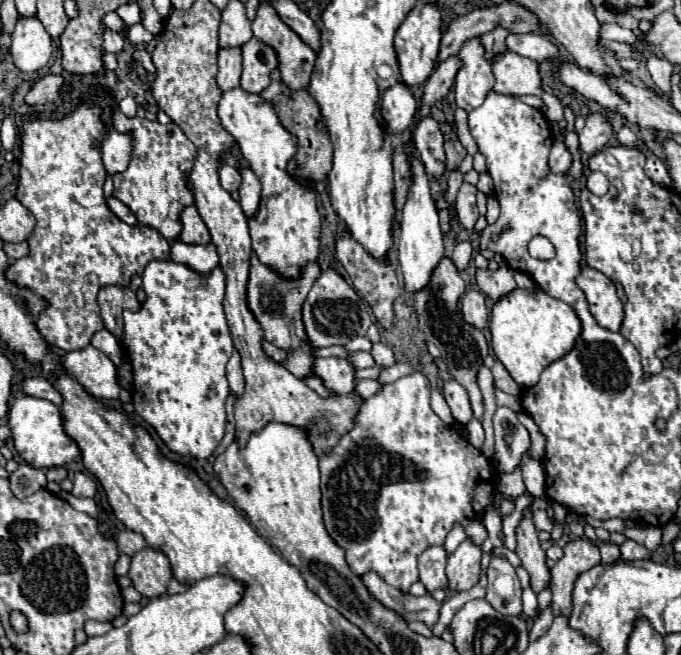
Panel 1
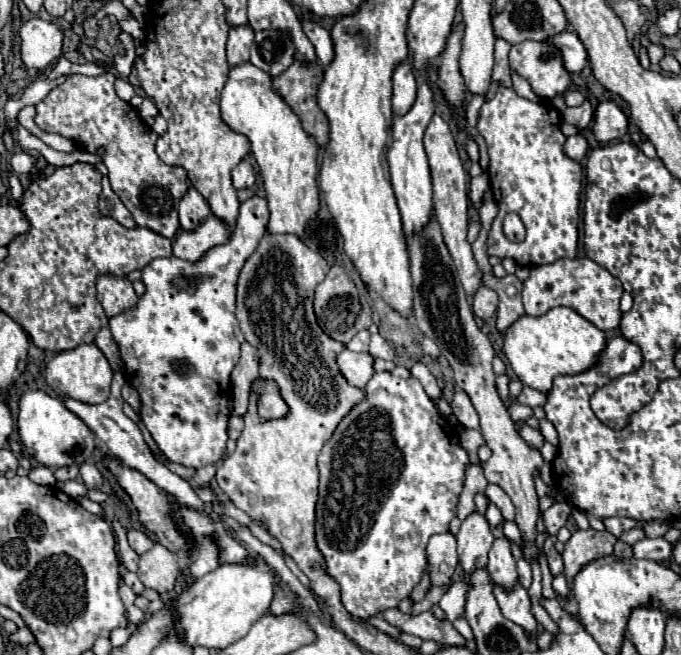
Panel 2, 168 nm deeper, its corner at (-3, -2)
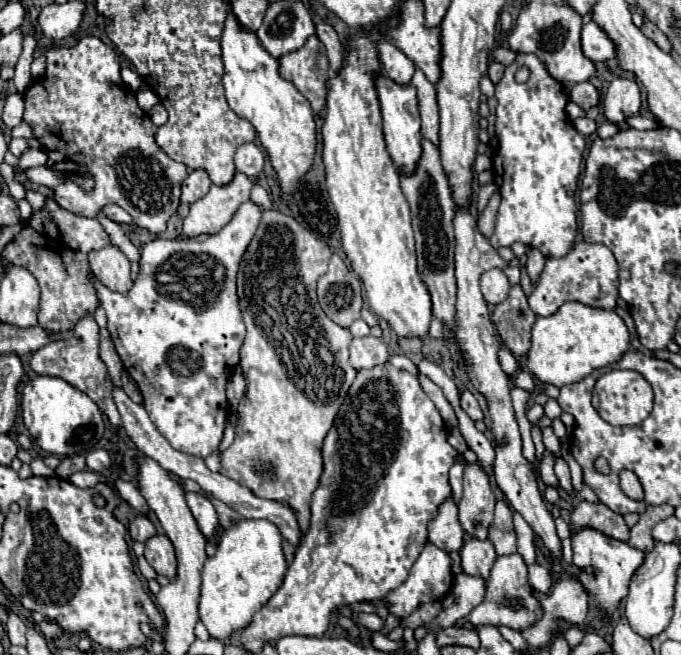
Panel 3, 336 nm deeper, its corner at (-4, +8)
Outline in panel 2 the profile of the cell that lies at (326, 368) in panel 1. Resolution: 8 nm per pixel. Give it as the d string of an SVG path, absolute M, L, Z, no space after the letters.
M345 350L337 356L341 374L349 380L349 384L353 384L357 388L365 388L369 378L375 374L373 362L375 362L375 358L371 354L363 354L363 352Z

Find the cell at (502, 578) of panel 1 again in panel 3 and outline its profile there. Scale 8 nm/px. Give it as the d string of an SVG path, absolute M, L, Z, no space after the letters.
M496 502L496 514L494 514L494 522L490 526L488 538L494 544L496 554L516 552L516 534L512 528L512 508L506 502Z

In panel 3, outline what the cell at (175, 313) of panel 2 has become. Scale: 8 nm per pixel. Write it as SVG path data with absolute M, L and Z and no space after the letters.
M248 200L248 202L244 202L236 210L234 218L220 232L208 236L206 240L164 240L164 238L156 238L156 240L148 242L142 248L140 274L138 274L132 290L126 292L126 294L112 292L106 286L102 286L98 280L94 280L96 282L96 290L98 290L100 304L104 306L106 316L108 316L108 332L112 336L112 342L116 346L116 352L122 358L124 370L138 384L138 388L140 388L140 392L144 396L144 408L146 408L150 420L160 430L160 434L172 444L172 448L176 448L180 452L186 452L186 454L192 454L192 456L198 456L198 458L206 458L212 452L216 452L218 450L218 444L222 440L222 434L224 434L224 424L226 424L226 416L228 416L226 382L232 376L236 364L240 362L240 346L242 346L244 336L246 336L246 328L244 328L242 314L240 314L240 308L238 308L238 298L236 298L236 274L238 274L238 266L240 266L240 260L242 260L242 254L246 252L246 246L250 244L250 238L254 238L254 234L256 234L256 228L260 224L260 218L262 218L262 208L258 204L254 204L252 200Z

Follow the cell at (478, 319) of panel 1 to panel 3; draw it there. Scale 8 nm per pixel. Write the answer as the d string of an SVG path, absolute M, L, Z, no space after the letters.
M494 268L494 270L488 270L486 274L482 274L482 278L480 278L480 288L482 288L484 300L486 300L490 306L496 306L498 302L502 302L502 300L508 296L510 282L508 282L508 278L504 276L502 270Z

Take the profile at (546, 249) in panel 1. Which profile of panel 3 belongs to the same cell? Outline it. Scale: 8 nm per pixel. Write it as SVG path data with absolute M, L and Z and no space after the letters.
M574 244L568 256L564 258L548 258L544 270L540 272L538 282L532 284L532 294L528 296L528 304L534 314L550 316L564 302L576 300L592 308L614 310L618 300L618 264L614 254L604 244Z

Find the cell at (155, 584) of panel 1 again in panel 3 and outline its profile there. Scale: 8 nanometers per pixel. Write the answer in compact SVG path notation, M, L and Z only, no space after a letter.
M156 534L146 542L146 550L144 550L144 558L148 560L148 564L156 570L156 574L162 574L166 578L174 578L176 576L176 556L174 556L174 546L170 542L170 538L166 538L164 534Z

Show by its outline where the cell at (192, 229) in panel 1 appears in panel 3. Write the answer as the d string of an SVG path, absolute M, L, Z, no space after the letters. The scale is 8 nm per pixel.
M192 170L182 184L182 204L194 204L202 194L206 194L206 190L210 190L210 186L212 182L204 170Z

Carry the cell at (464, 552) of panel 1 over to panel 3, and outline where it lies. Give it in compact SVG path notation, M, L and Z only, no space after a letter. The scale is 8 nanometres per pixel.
M466 464L464 494L458 506L460 526L470 538L488 538L488 528L494 518L496 498L480 464Z

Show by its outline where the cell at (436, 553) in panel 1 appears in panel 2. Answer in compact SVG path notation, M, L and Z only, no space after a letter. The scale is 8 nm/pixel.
M451 532L433 534L427 544L427 560L433 564L433 586L449 584L459 564L455 536Z

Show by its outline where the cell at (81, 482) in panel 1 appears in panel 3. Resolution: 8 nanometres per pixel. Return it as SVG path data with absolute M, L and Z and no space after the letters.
M94 450L86 456L86 466L92 470L92 472L106 472L110 468L110 456L106 450Z

